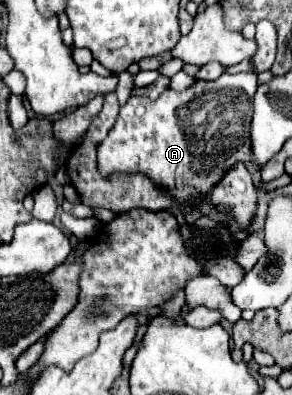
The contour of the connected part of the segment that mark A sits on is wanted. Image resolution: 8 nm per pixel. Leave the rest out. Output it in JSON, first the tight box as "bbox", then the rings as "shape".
{"bbox":[98,73,258,201],"shape":[[[224,73],[216,81],[196,81],[186,91],[166,89],[156,101],[148,97],[130,97],[126,105],[120,107],[116,125],[110,129],[108,137],[98,147],[98,169],[106,177],[114,171],[144,173],[156,181],[156,185],[168,189],[176,199],[190,201],[192,197],[208,195],[212,185],[220,181],[224,169],[234,163],[250,161],[248,151],[248,131],[252,121],[252,95],[256,93],[258,77],[254,73]]]}

